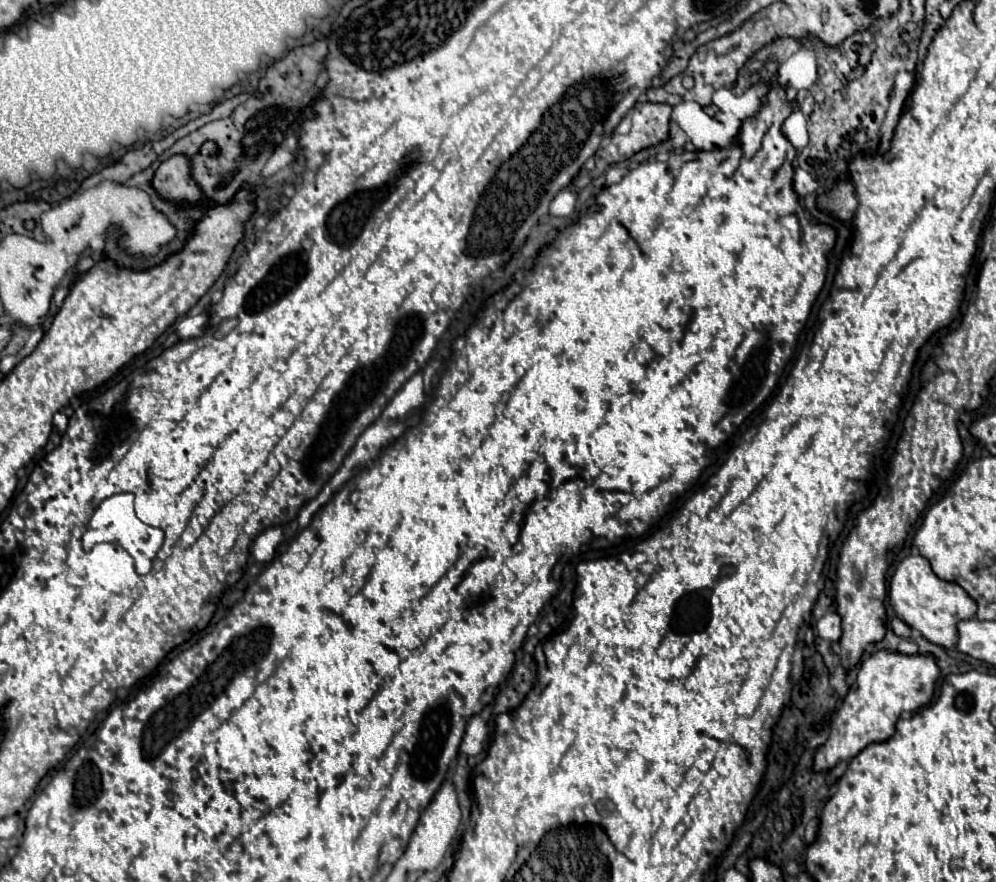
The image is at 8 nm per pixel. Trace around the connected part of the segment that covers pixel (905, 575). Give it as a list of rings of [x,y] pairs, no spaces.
[[[909,555],[899,563],[889,585],[889,603],[897,617],[903,619],[911,629],[923,633],[927,641],[945,649],[953,649],[957,645],[957,623],[975,617],[977,611],[977,603],[965,593],[965,589],[961,589],[957,583],[939,579],[933,573],[929,561],[921,555]]]

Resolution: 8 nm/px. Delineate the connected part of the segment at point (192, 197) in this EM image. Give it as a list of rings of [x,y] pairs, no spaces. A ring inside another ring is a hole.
[[[169,157],[163,161],[151,179],[151,187],[167,201],[201,201],[201,189],[193,185],[185,157]]]

